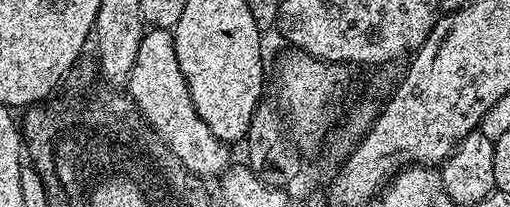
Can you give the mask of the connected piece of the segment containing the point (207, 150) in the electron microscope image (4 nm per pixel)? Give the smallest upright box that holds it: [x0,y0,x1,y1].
[126,28,230,179]

